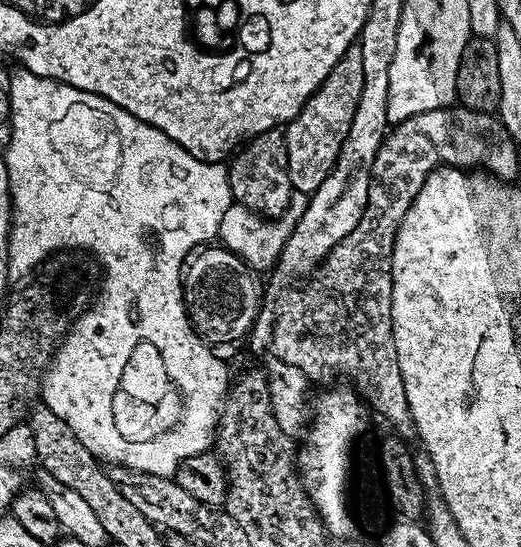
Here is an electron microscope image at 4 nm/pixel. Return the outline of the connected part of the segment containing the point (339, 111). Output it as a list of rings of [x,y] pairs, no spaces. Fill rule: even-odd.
[[[350,45],[337,59],[333,71],[317,87],[317,91],[303,104],[299,114],[287,122],[283,138],[289,159],[289,179],[294,192],[313,194],[333,171],[339,158],[341,143],[349,135],[349,123],[353,121],[353,111],[357,111],[357,99],[361,99],[361,86],[365,71],[361,60],[361,47]]]

